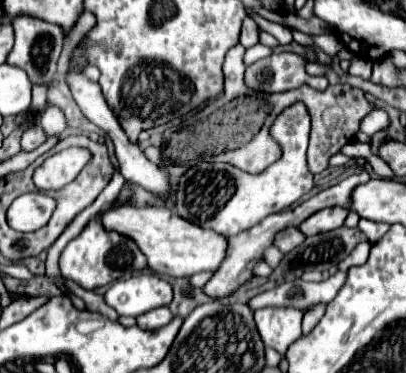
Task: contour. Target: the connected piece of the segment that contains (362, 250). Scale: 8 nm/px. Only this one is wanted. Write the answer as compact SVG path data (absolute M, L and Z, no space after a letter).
M361 242L361 244L357 244L355 250L353 250L353 252L339 264L339 270L349 270L351 266L361 266L361 264L365 264L367 258L369 258L369 248L371 248L369 242Z

